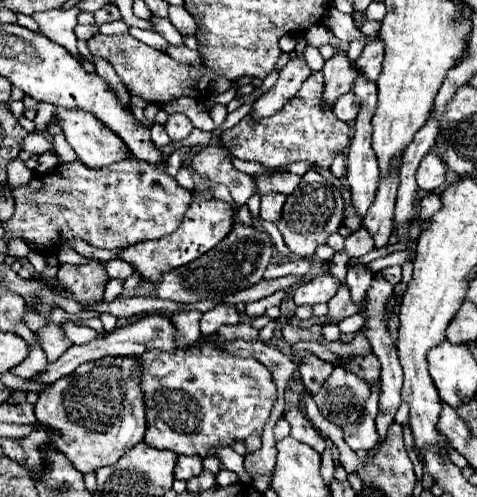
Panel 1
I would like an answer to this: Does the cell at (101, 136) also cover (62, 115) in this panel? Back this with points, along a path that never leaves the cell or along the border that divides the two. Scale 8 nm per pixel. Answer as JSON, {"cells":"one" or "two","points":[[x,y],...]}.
{"cells":"one","points":[[82,120]]}

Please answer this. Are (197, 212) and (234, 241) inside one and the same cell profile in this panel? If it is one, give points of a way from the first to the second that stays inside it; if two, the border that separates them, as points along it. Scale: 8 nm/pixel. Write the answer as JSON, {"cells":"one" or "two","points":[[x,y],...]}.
{"cells":"two","points":[[157,282],[160,281],[161,276],[166,271],[187,265],[216,247],[233,229],[236,219]]}

